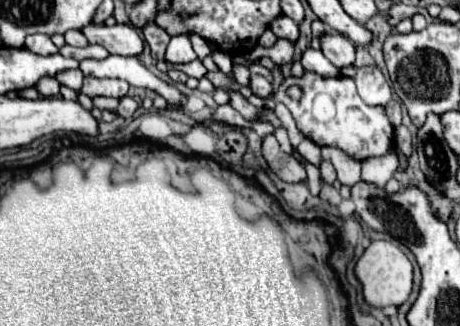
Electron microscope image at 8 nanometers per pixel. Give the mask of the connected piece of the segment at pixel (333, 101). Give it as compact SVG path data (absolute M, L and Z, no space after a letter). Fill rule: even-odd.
M304 71L302 77L286 77L274 93L274 99L282 101L290 109L298 129L320 147L332 145L362 161L366 157L384 155L394 145L394 127L388 121L386 111L382 107L366 105L358 95L352 77L322 77L318 73ZM290 85L300 85L304 89L304 95L298 101L286 95Z

